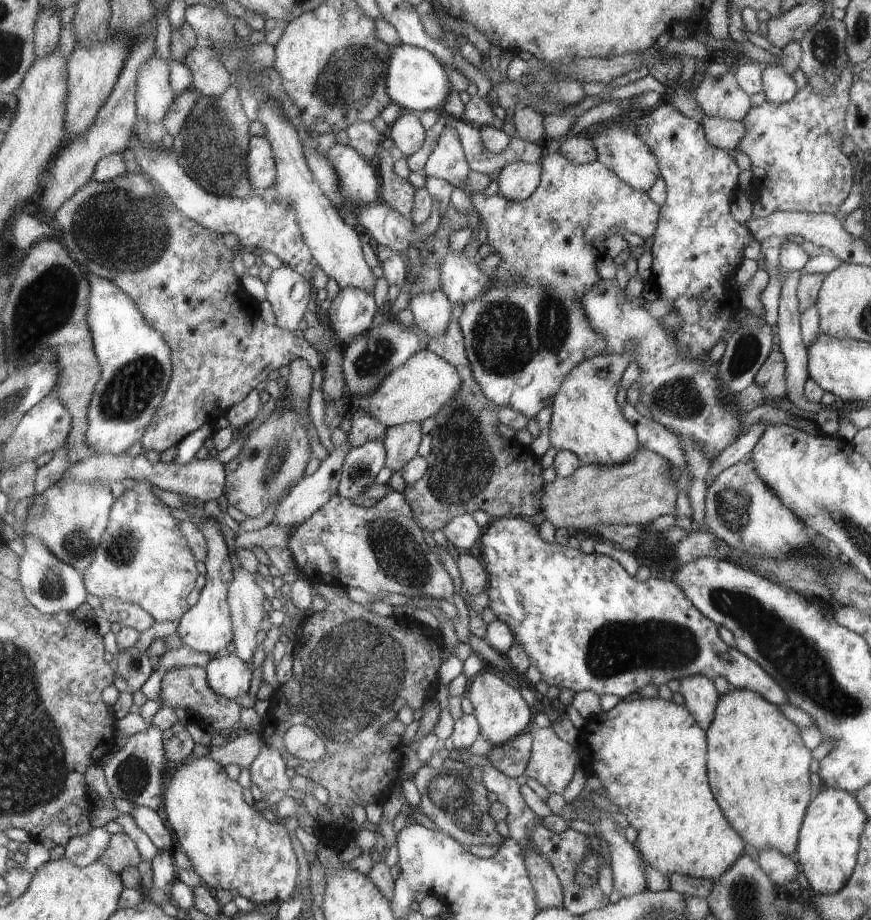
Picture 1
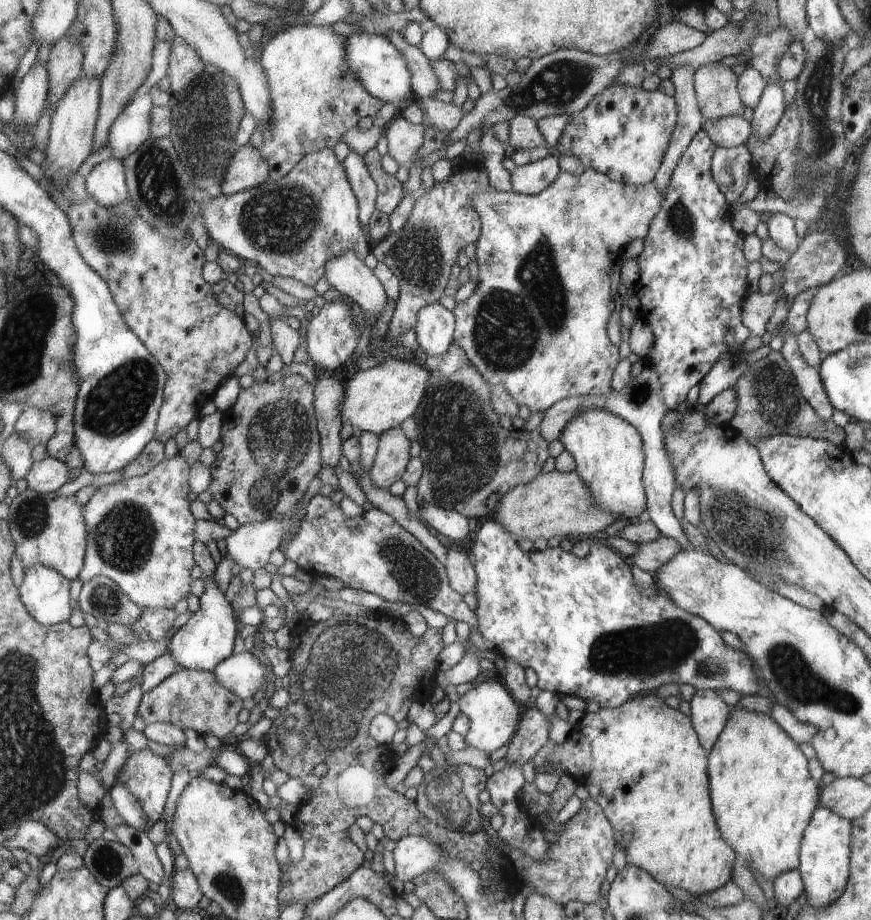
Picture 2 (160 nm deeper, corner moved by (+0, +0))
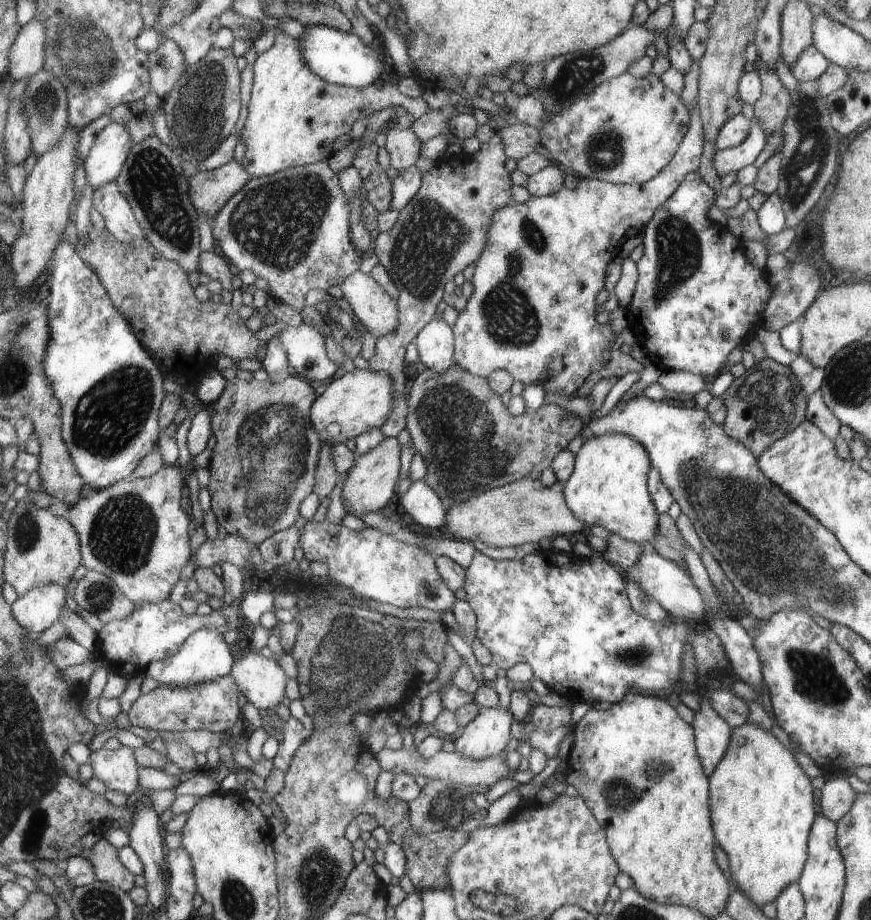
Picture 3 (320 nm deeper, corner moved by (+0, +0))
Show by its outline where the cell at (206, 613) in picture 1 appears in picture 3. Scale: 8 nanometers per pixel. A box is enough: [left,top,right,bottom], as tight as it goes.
[146,629,233,687]

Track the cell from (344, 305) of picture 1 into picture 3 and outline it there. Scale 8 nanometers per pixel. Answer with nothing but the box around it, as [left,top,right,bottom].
[277,323,338,384]

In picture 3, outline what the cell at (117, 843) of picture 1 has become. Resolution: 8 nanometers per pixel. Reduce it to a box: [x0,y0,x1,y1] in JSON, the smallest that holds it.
[89,837,134,893]

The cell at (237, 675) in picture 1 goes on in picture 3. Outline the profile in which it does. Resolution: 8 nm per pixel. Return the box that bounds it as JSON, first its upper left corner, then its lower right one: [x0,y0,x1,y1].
[230,652,286,711]

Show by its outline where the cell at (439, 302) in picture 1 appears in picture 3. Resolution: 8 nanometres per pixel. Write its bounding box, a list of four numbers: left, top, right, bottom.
[415,316,456,373]

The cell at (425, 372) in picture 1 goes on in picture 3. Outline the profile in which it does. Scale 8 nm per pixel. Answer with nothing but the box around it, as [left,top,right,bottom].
[312,368,396,445]

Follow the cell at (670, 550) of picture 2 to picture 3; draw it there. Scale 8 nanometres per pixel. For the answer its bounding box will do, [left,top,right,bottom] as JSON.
[599,533,644,570]

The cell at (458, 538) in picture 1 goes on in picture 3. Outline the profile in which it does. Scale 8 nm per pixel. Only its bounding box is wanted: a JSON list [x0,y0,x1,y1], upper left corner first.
[398,479,446,527]

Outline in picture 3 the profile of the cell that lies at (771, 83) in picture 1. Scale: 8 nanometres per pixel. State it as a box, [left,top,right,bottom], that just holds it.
[712,118,767,178]

